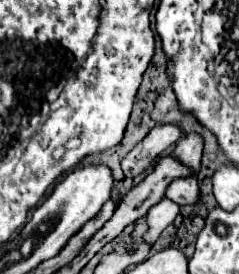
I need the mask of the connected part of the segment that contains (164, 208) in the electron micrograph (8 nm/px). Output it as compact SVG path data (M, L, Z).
M164 197L160 203L156 203L150 211L148 211L148 225L150 225L150 231L146 235L148 243L152 245L158 235L176 219L180 211L180 205L176 205L174 201L168 201L168 197Z

